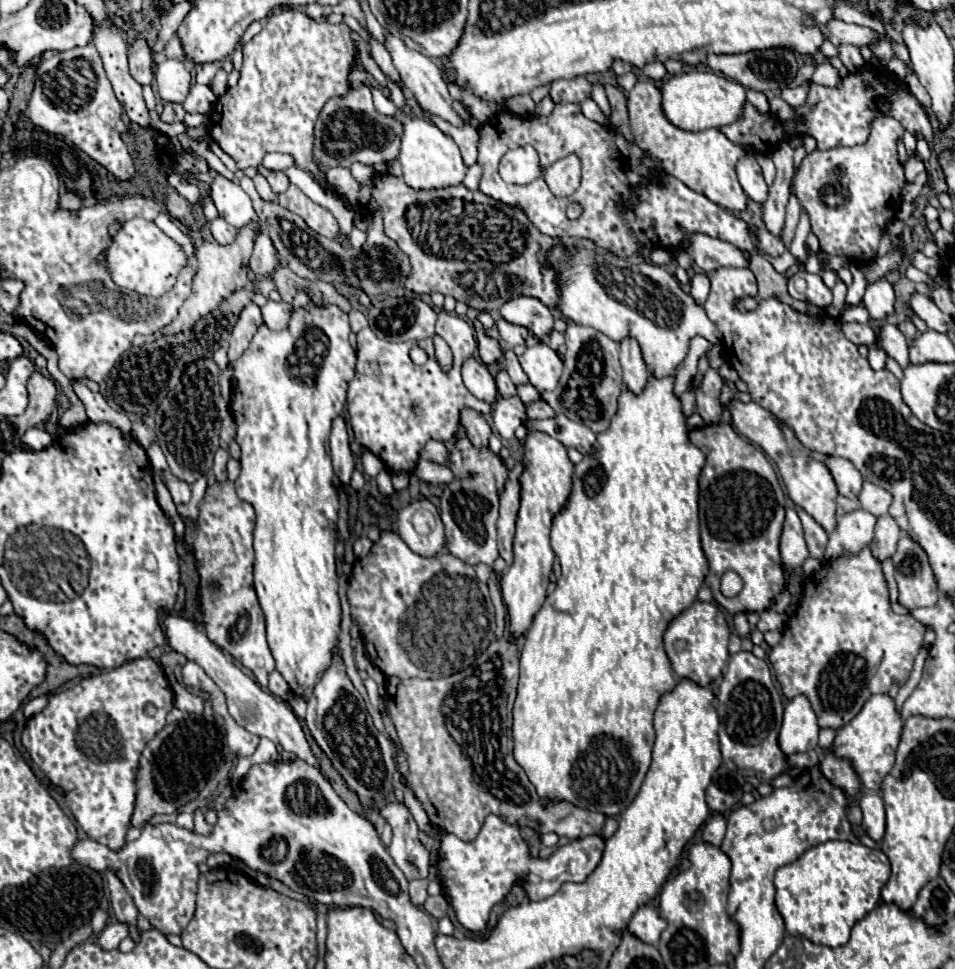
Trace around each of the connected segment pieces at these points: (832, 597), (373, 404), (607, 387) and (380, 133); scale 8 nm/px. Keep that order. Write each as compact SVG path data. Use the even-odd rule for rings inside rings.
M865 548L861 550L859 556L849 556L849 558L837 558L833 562L827 562L825 568L821 572L817 572L815 576L809 576L805 580L805 586L803 586L803 598L801 598L801 606L797 610L795 616L791 616L789 624L787 624L787 630L783 630L783 638L781 642L769 652L769 660L773 664L773 670L775 670L775 676L777 676L777 682L781 684L781 690L785 694L787 700L793 700L795 696L803 694L807 696L807 700L811 702L811 708L817 716L817 724L819 728L833 728L833 730L839 730L841 726L845 726L847 722L851 722L863 708L863 704L873 696L873 694L887 694L891 684L899 684L899 686L905 686L905 682L909 680L909 674L913 670L913 660L917 656L917 652L921 650L923 646L923 634L925 634L925 626L919 624L911 614L895 614L891 610L891 604L889 604L889 590L887 590L887 582L885 582L885 576L881 572L881 564L873 558L871 550Z
M441 312L435 334L441 336L453 350L455 360L447 374L439 368L433 356L431 338L421 342L387 342L377 338L371 328L357 332L357 368L347 390L347 412L355 442L381 458L391 474L411 474L427 440L453 440L459 430L459 414L463 408L471 408L483 416L491 412L491 406L477 400L461 380L463 362L477 354L477 340L471 326L457 314ZM413 346L421 346L427 352L425 364L419 366L409 358L409 350Z
M569 324L565 332L567 352L563 356L563 374L559 386L553 392L543 392L541 398L557 412L591 428L593 432L605 432L611 424L611 418L617 412L617 400L623 392L621 364L619 364L619 344L601 334L599 330Z
M351 86L347 96L337 96L327 100L319 120L315 122L315 164L319 164L319 184L331 190L327 184L327 168L351 168L353 162L361 162L365 166L375 164L391 164L399 156L399 144L403 136L403 124L395 116L383 116L375 110L373 98L367 86Z

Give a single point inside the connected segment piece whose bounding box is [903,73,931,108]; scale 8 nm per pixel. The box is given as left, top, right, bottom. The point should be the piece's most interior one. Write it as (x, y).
(911, 83)

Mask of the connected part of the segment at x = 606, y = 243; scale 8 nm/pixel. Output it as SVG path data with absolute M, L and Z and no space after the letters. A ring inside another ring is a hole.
M557 104L553 114L547 118L519 118L511 112L497 114L495 120L481 126L479 134L479 162L483 164L483 178L479 190L509 206L521 206L529 220L535 224L535 228L539 228L543 234L549 234L559 240L585 238L595 242L595 246L599 248L611 250L619 258L641 254L655 246L663 246L669 252L677 252L689 232L703 232L711 238L727 240L747 252L753 252L757 248L755 238L747 230L747 224L707 200L703 194L693 192L673 176L669 176L667 184L663 186L659 186L655 178L651 180L651 168L659 166L657 160L651 162L651 156L647 156L639 146L629 146L621 134L615 134L611 128L585 118L579 104ZM525 144L531 144L537 150L541 166L551 166L555 160L561 160L567 154L577 154L583 162L583 178L579 190L569 198L555 198L547 188L545 180L541 178L525 186L505 184L497 172L499 160L507 150ZM633 184L641 184L643 190L631 194ZM619 200L627 206L625 214L619 214L615 210L615 202ZM569 202L575 202L583 208L583 214L573 222L565 214ZM677 226L685 228L685 232L679 232Z

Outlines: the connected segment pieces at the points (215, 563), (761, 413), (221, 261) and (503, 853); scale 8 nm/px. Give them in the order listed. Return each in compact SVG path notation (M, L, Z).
M223 482L223 484L213 484L213 486L209 486L207 488L207 494L205 494L205 498L203 498L203 502L201 502L201 508L199 508L199 520L197 520L197 530L193 530L191 526L189 526L189 522L185 520L185 524L187 524L187 532L185 532L185 540L191 544L191 548L193 548L193 556L195 556L195 566L197 566L197 570L199 570L199 576L201 576L201 584L199 584L199 598L201 598L201 610L203 610L203 620L205 620L205 632L207 632L207 636L219 646L219 648L223 648L225 652L229 652L231 656L235 656L245 668L249 668L251 672L253 672L253 676L257 678L257 682L261 684L261 686L267 686L267 682L269 682L269 672L273 672L275 670L275 660L273 660L273 656L271 656L271 650L269 650L269 646L267 646L267 638L265 638L265 618L263 618L263 610L261 610L261 606L259 606L259 602L257 602L257 594L255 594L255 588L253 588L253 528L255 528L255 510L251 508L251 504L247 504L247 502L243 502L243 500L239 500L239 496L235 494L235 486L233 486L233 482Z
M737 398L729 400L729 410L731 410L731 418L733 418L733 426L747 436L751 442L759 444L763 448L763 452L777 464L781 478L787 486L787 494L789 498L801 506L807 514L811 514L825 532L833 532L835 524L837 524L837 486L833 482L831 472L827 470L827 466L823 462L817 462L813 458L809 458L809 450L805 450L791 428L787 428L785 424L781 424L769 410L765 410L763 406L755 404L755 402L741 402Z
M251 222L249 226L241 228L235 242L229 244L229 246L221 246L217 242L203 242L197 250L195 250L195 258L199 262L199 270L193 278L193 292L191 296L185 300L185 304L181 306L179 310L179 316L169 324L165 326L159 336L165 336L165 334L175 334L175 332L187 332L195 326L197 320L201 320L203 316L207 316L209 312L213 312L227 296L231 296L231 292L243 288L247 282L249 282L249 270L247 270L247 264L249 264L249 258L251 258L251 252L253 252L253 238L255 238L255 228L257 228L257 222Z
M487 816L479 836L475 840L459 840L453 834L441 838L439 848L439 872L443 888L451 900L457 920L473 934L483 934L491 908L501 902L517 878L525 880L525 892L529 900L543 900L553 896L565 882L583 882L599 864L605 842L601 836L587 836L561 846L549 860L531 858L527 842L521 838L519 828L503 822L497 816Z

